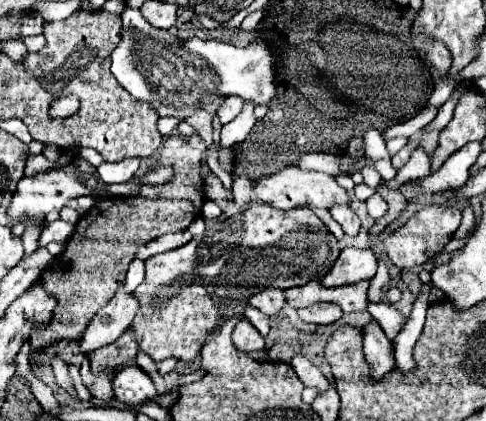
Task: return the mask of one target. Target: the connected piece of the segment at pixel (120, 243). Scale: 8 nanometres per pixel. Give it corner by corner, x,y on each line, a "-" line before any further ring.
138,196
108,200
106,208
94,206
88,214
84,214
64,252
54,260
52,268
44,270
44,274
40,276
44,286
48,286
48,290
52,290
52,294
56,296
58,306
52,322
44,330
40,330
36,338
32,338
30,350
38,352
60,340
68,340
70,336
78,340
94,314
104,304
108,304
112,294
116,294
116,288
124,282
128,264
134,260
136,250
162,234
186,230
188,224
200,216
202,204
202,198
148,200

